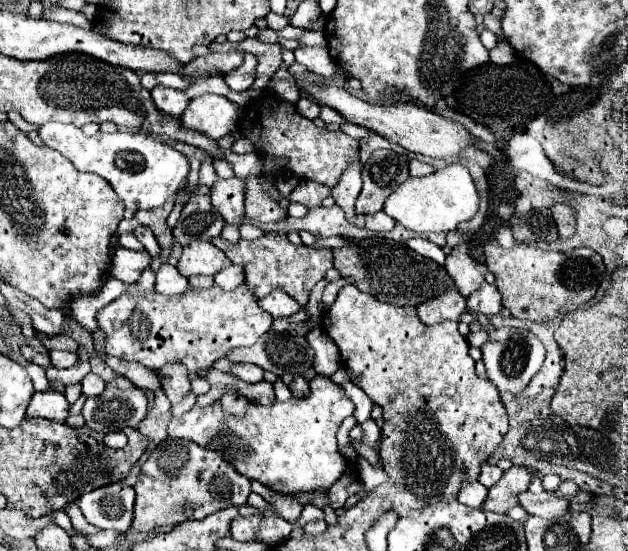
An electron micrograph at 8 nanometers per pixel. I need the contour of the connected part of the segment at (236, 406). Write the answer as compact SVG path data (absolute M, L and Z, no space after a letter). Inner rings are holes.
M226 392L226 394L220 396L218 404L220 404L226 412L230 412L230 414L244 416L244 410L246 410L246 406L250 404L250 400L248 400L246 396L238 394L238 392Z

